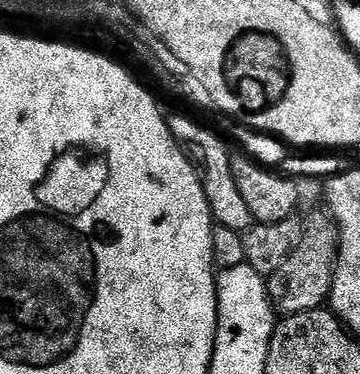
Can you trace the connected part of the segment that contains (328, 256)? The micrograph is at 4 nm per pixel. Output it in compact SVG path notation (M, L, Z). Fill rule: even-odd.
M325 209L314 210L307 218L303 217L301 223L300 244L296 244L292 256L288 256L288 260L284 260L284 264L280 264L280 268L276 268L276 272L269 275L266 283L270 302L274 305L275 311L282 316L323 309L330 297L330 289L334 279L334 265L338 263L338 226L329 213Z

